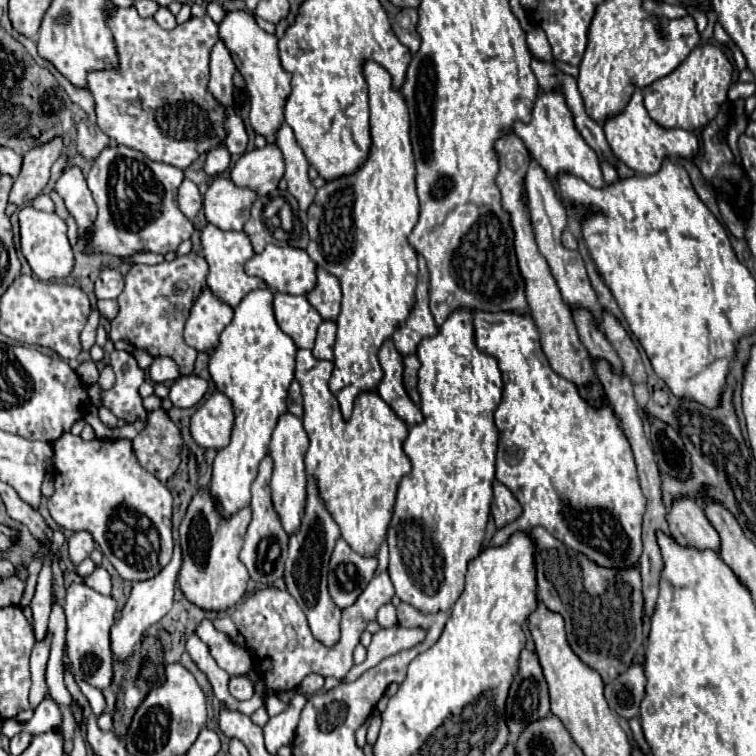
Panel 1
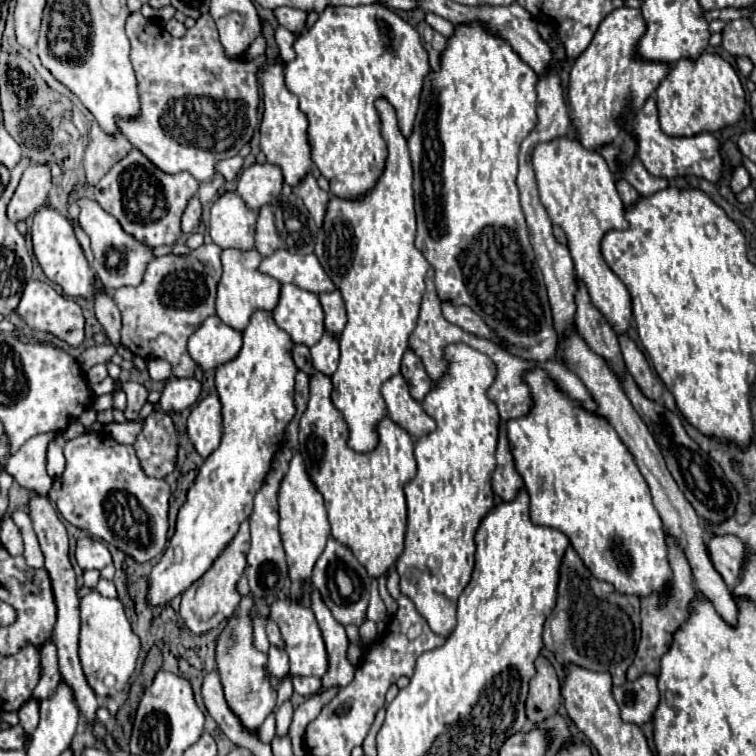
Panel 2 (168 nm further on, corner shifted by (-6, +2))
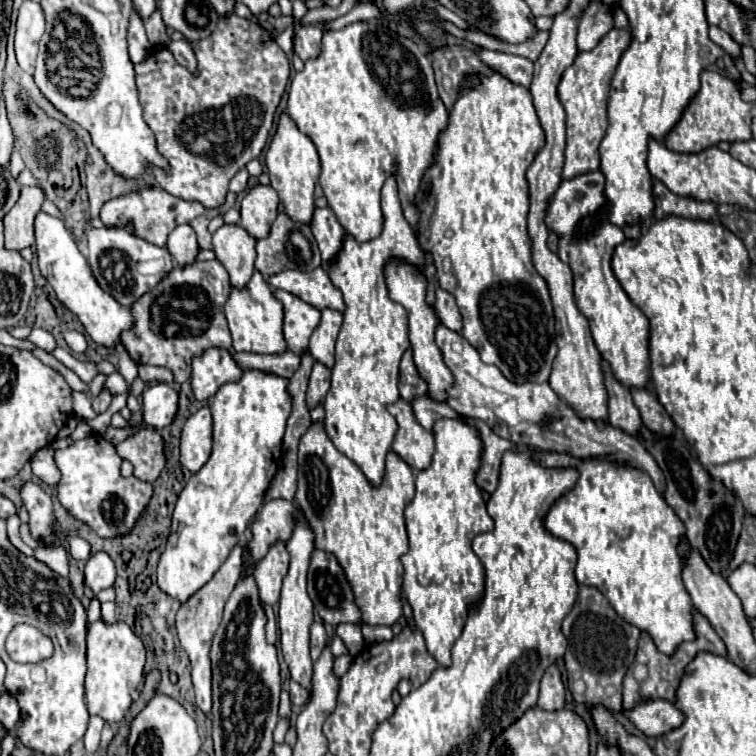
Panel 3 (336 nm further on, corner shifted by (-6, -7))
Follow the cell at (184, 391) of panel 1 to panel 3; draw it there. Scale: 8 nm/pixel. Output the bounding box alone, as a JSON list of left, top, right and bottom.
[142,382,178,430]

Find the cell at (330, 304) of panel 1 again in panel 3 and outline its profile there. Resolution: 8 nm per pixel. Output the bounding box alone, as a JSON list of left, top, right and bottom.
[310,308,342,368]

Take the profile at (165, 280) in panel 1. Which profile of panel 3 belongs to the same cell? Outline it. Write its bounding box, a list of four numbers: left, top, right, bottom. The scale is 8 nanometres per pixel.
[120,260,232,384]

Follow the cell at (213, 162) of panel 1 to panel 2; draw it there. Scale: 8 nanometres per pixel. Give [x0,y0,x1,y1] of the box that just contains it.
[216,155,244,181]

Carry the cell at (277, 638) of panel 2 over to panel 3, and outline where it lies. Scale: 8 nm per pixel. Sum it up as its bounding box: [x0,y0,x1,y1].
[290,680,310,706]

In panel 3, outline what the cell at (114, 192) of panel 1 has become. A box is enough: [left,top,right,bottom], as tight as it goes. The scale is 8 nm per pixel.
[100,184,206,246]

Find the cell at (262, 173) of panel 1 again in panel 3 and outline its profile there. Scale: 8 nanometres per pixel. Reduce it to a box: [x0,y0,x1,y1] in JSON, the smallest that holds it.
[240,184,278,238]

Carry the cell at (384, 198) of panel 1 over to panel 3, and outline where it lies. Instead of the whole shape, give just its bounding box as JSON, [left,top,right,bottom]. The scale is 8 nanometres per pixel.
[322,176,436,484]

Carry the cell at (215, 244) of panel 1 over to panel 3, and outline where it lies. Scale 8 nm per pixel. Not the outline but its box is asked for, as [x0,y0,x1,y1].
[224,270,286,354]

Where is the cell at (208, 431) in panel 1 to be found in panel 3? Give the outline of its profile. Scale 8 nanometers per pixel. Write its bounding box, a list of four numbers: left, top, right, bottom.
[180,406,212,472]

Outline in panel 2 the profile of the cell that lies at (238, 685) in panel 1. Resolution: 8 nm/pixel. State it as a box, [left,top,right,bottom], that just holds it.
[216,597,276,733]

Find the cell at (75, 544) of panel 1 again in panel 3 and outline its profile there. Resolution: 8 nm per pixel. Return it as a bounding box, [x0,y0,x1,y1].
[84,552,116,592]

